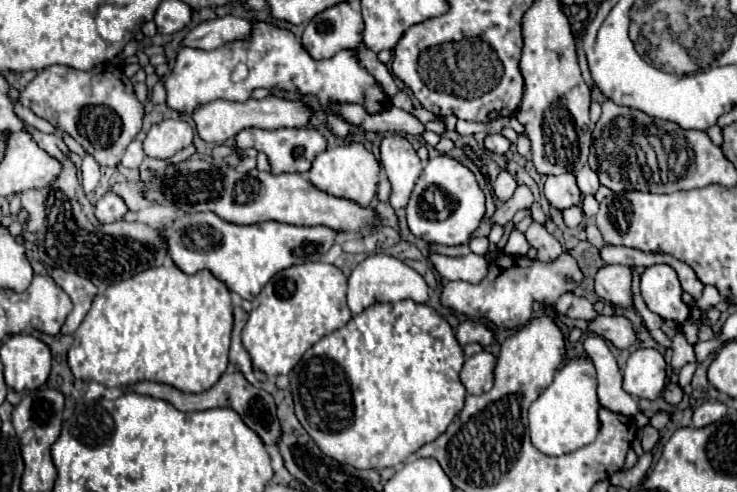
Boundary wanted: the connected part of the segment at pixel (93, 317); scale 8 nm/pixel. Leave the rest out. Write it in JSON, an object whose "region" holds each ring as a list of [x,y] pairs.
{"region":[[[178,266],[148,268],[148,272],[108,286],[94,298],[90,312],[74,332],[68,364],[76,378],[94,380],[108,388],[124,388],[150,380],[170,384],[182,392],[204,392],[226,372],[230,332],[232,300],[224,282],[216,280],[208,270],[188,276]]]}

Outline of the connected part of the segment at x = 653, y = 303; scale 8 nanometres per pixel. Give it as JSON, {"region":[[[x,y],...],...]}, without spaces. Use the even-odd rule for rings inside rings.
{"region":[[[668,264],[646,268],[640,278],[640,290],[646,306],[662,320],[672,320],[682,326],[690,318],[690,306],[682,300],[678,274]]]}

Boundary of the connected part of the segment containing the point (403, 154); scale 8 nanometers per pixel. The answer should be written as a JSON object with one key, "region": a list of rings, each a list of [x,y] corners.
{"region":[[[400,134],[386,136],[382,140],[380,152],[380,164],[386,170],[388,180],[392,184],[388,202],[394,210],[404,208],[408,204],[408,196],[416,184],[416,178],[422,172],[422,162],[412,144]]]}

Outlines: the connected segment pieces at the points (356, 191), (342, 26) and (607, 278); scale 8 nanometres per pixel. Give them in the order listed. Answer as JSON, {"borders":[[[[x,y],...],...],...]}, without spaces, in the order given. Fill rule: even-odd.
{"borders":[[[[350,144],[350,146],[336,146],[328,148],[322,154],[318,154],[308,170],[308,180],[322,192],[336,196],[336,198],[346,198],[352,200],[360,206],[370,206],[370,200],[376,194],[378,188],[378,172],[380,166],[372,152],[368,152],[362,144]]],[[[348,2],[336,4],[314,16],[302,34],[302,46],[314,60],[332,58],[336,52],[362,42],[362,14]]],[[[608,264],[596,274],[596,294],[614,306],[628,308],[634,302],[632,294],[632,268]]]]}

